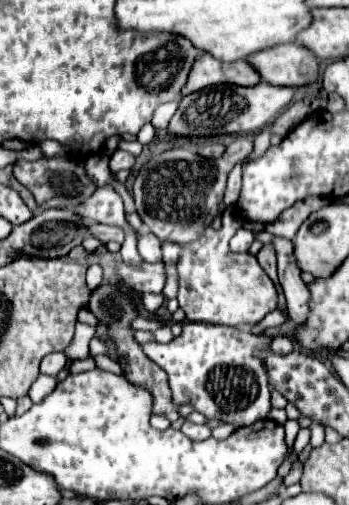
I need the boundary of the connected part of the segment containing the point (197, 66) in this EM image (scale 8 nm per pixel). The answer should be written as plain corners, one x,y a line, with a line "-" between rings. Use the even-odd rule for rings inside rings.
204,52
194,60
192,70
188,74
188,80
182,88
182,94
198,92
198,88
206,88
210,84
254,86
258,82
260,82
258,72
254,72
254,68
250,68
250,64
246,64
244,60
236,60
236,62
226,64
226,62
214,60
214,56

